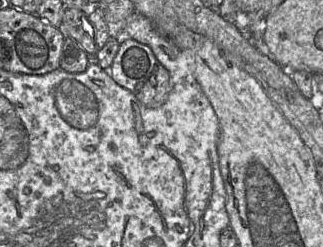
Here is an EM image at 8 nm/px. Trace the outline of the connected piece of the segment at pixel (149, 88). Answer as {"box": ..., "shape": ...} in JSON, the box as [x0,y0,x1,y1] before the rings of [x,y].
{"box":[107,39,171,108],"shape":[[[126,39],[120,43],[114,61],[107,71],[119,86],[130,91],[141,104],[149,108],[162,106],[171,91],[169,72],[160,64],[150,47],[134,39]]]}

